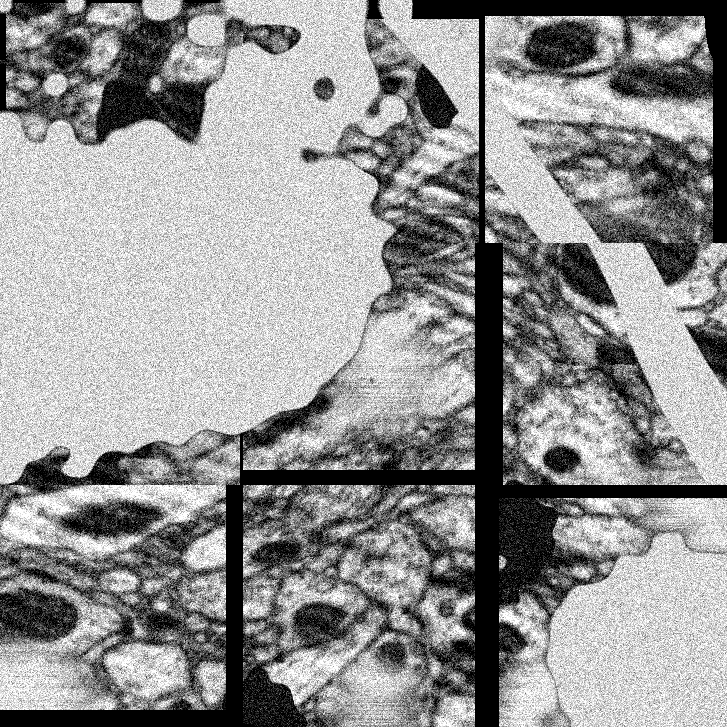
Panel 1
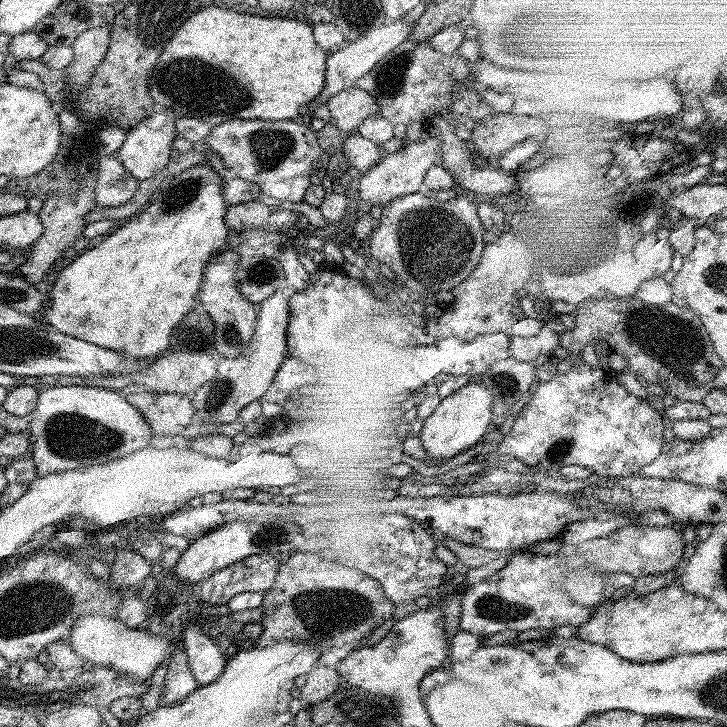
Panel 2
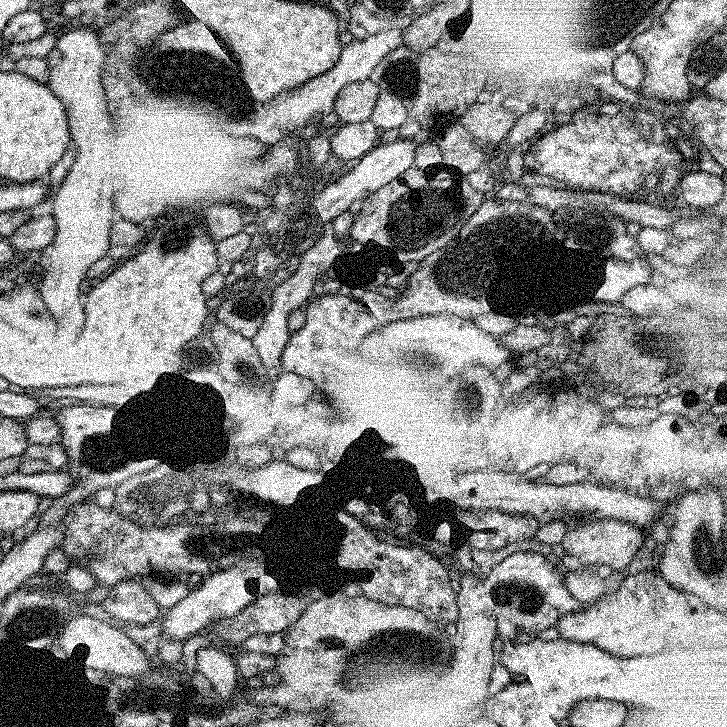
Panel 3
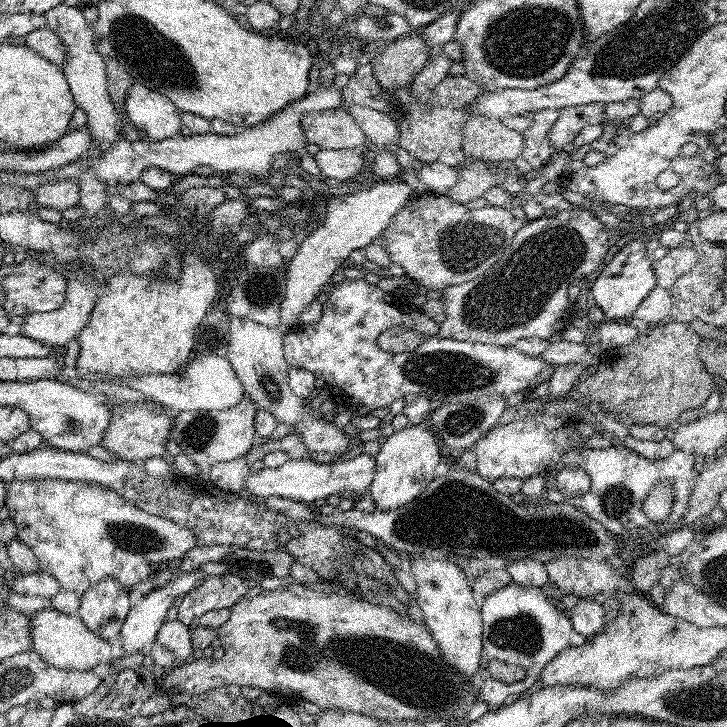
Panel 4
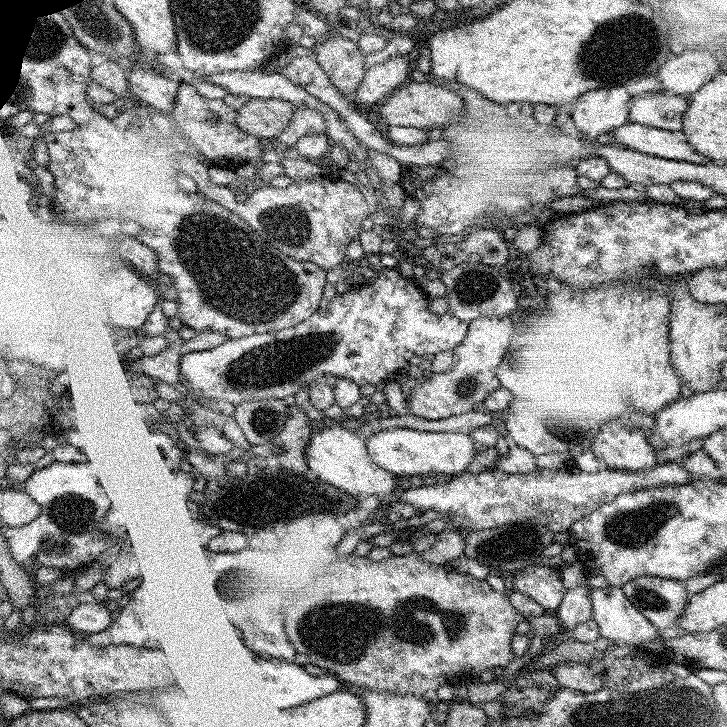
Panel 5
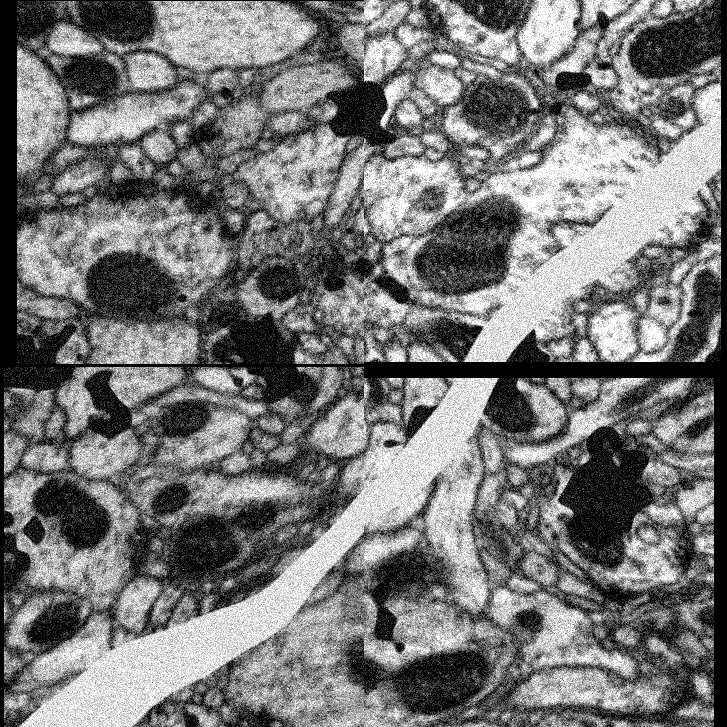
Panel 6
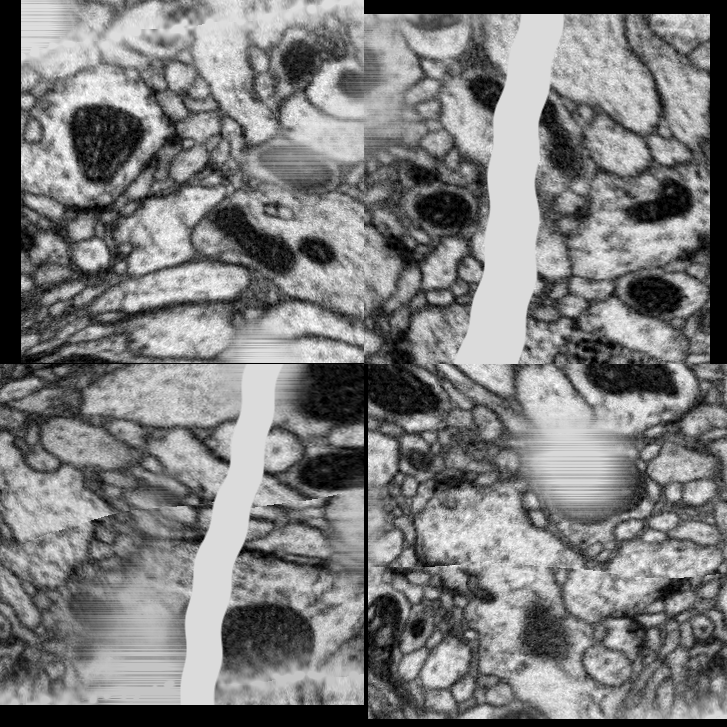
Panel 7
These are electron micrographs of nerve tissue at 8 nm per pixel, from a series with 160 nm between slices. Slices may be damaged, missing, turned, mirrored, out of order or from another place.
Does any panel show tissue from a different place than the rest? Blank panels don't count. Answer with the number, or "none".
none

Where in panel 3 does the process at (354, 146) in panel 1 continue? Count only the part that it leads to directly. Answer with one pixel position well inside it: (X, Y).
(357, 103)

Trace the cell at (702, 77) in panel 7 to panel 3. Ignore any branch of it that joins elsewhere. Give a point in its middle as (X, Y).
(83, 209)

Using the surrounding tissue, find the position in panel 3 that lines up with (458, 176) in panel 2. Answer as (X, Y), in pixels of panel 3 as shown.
(460, 157)

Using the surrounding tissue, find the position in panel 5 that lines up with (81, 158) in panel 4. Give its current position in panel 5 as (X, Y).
(673, 162)

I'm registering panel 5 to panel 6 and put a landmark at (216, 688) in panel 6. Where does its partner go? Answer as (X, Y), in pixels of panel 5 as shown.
(517, 628)

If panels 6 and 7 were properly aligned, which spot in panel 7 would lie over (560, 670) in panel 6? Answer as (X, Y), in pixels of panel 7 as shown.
(172, 267)

